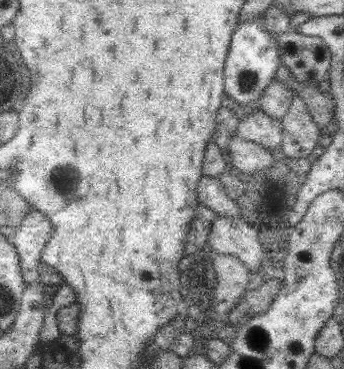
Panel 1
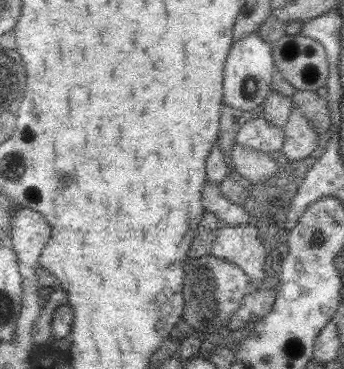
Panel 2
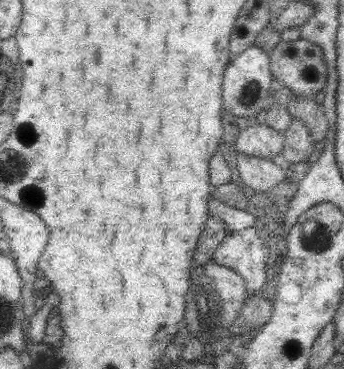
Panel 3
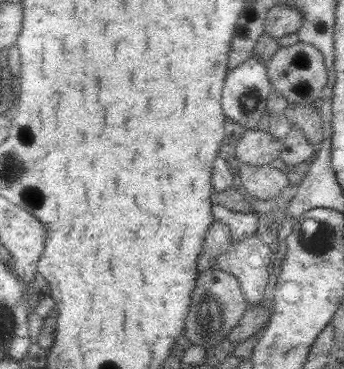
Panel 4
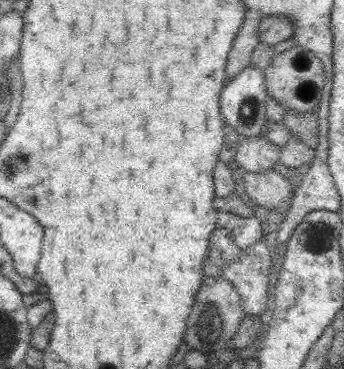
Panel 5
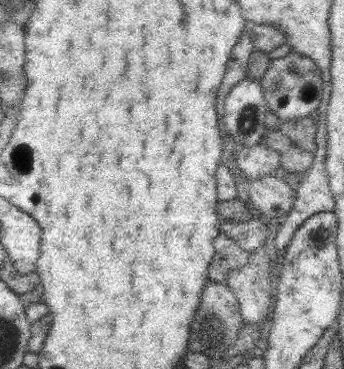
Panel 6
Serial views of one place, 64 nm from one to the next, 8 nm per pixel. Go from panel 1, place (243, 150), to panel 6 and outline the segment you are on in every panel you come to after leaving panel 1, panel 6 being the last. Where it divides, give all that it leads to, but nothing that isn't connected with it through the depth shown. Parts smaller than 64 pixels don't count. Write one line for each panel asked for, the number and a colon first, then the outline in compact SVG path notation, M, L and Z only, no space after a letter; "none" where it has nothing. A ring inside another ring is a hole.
2: M235 142L235 146L233 146L233 152L231 152L231 166L245 178L245 180L249 180L249 182L257 182L257 184L263 184L263 182L267 182L269 178L273 178L275 174L279 174L281 172L281 164L283 162L273 162L271 160L271 154L263 154L263 152L255 152L255 150L249 150L249 148L241 148L241 146L237 146L237 142Z
3: M237 156L237 174L241 178L241 184L249 186L255 192L269 192L279 182L287 180L287 168L285 166L275 166L267 158L255 158L255 156Z
4: M237 162L235 164L243 188L251 192L257 198L273 198L283 192L283 188L289 186L293 176L289 172L281 172L277 168L271 168L269 164L263 166L249 166L247 162Z
5: M267 170L259 174L247 172L243 178L243 186L247 196L255 204L281 210L283 216L285 216L285 202L293 200L293 190L295 190L293 180L283 178L275 170Z
6: M271 176L247 180L245 184L245 194L249 196L253 208L263 214L267 220L275 220L275 224L283 224L291 208L295 206L295 186L283 184L283 180Z

